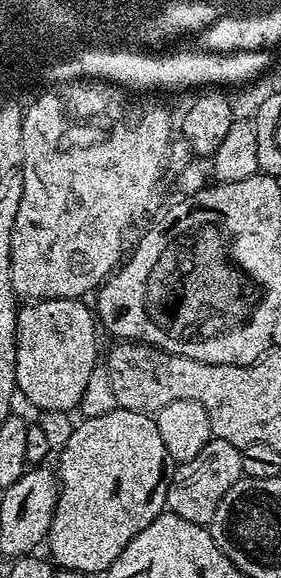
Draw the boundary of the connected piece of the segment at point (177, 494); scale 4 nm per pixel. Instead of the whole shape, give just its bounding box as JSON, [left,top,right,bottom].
[166,437,243,527]

